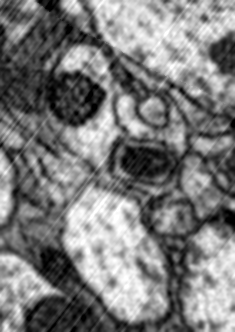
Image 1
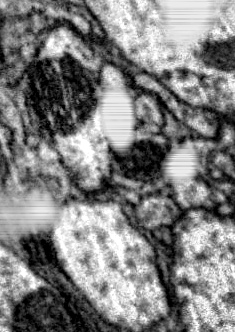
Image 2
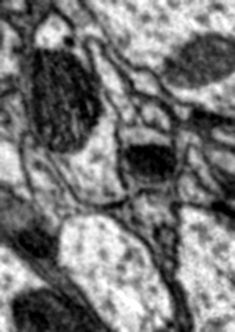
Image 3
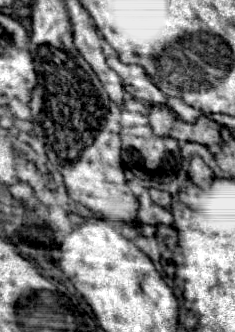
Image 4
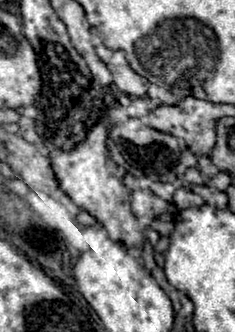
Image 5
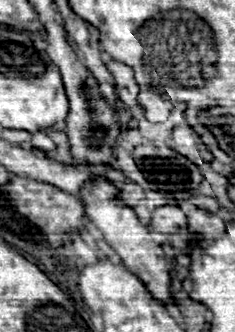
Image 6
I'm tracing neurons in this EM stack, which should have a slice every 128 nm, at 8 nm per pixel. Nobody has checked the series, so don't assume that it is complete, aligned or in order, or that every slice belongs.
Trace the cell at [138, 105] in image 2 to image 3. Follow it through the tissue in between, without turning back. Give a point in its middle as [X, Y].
[154, 114]

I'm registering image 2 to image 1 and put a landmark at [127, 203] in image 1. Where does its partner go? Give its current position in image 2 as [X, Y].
[114, 197]

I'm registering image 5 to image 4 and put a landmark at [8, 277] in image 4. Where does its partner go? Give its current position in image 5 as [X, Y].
[16, 286]

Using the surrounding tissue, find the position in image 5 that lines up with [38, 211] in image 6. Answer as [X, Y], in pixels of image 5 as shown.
[41, 210]

